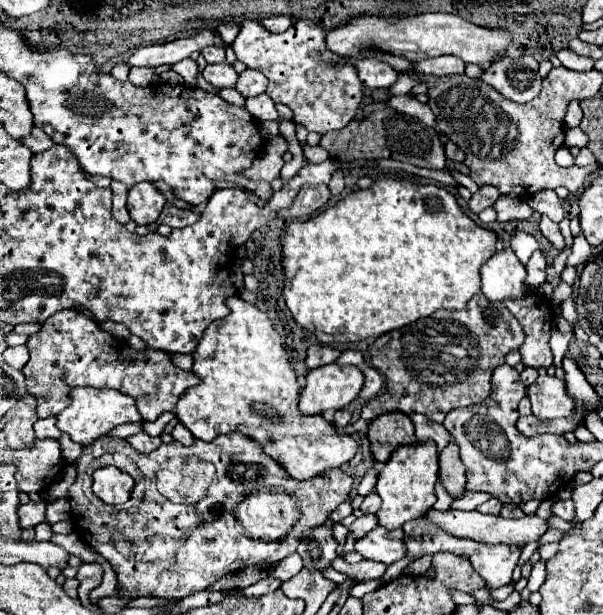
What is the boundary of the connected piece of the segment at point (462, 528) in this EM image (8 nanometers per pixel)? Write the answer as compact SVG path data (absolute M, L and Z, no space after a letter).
M427 510L425 518L439 526L441 530L445 530L447 534L451 532L453 536L457 538L471 538L475 542L487 542L487 544L497 544L497 542L503 542L503 544L521 544L521 542L535 542L539 540L545 532L547 532L547 522L543 518L537 518L537 516L523 516L519 520L507 520L507 518L501 518L501 516L489 516L489 514L481 514L477 510L473 512L463 512L463 510L447 510L447 512L441 512L441 510Z

